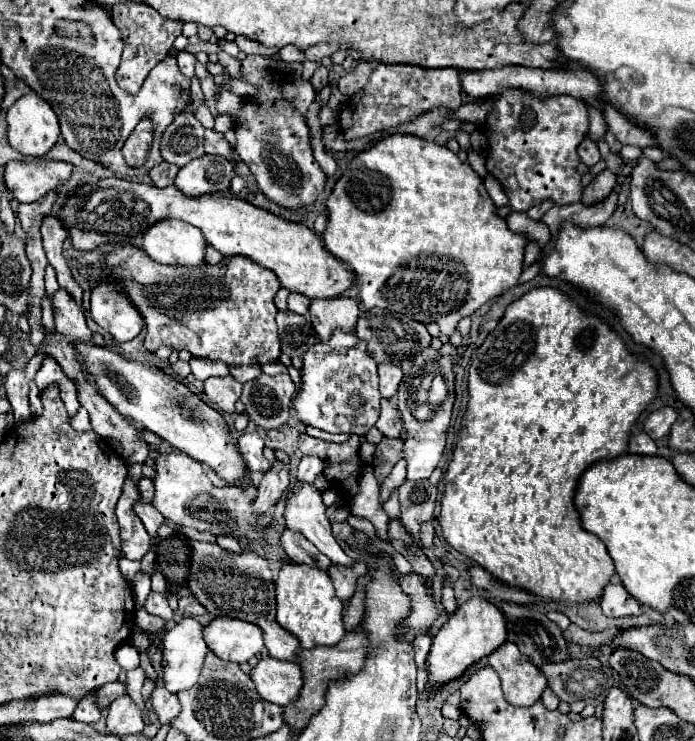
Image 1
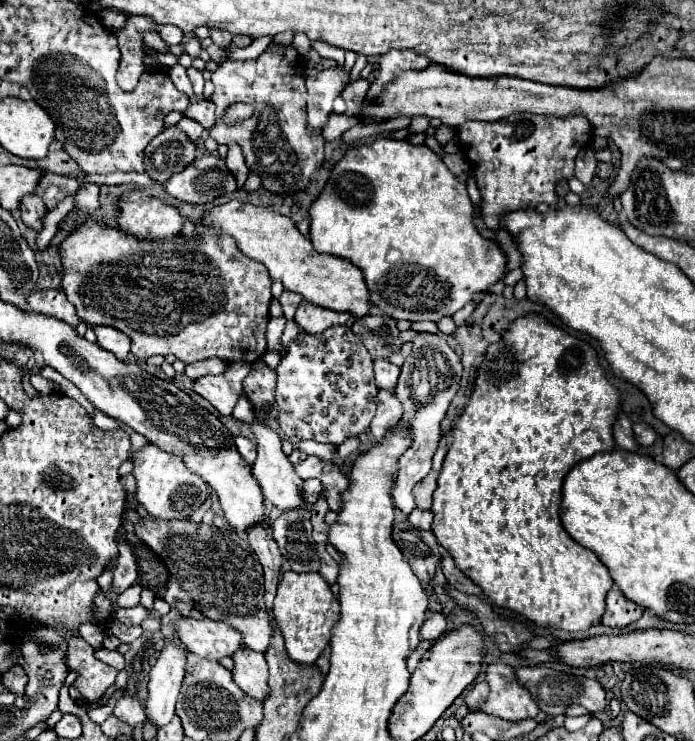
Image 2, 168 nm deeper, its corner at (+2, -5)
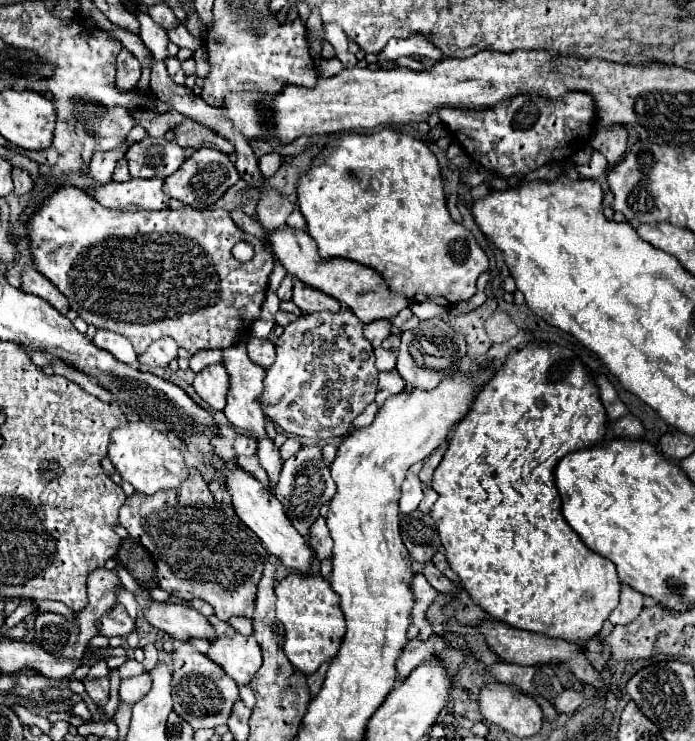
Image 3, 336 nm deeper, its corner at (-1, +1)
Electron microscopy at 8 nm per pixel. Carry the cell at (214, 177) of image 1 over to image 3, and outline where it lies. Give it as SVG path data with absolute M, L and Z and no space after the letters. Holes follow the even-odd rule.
M200 147L180 165L178 171L174 171L170 177L164 179L164 193L170 195L172 199L182 201L184 205L194 207L194 209L208 209L234 183L238 183L238 179L240 179L240 175L226 153L212 149L212 147Z

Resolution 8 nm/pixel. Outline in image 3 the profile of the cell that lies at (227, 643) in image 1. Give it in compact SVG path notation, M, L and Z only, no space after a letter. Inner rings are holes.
M154 603L154 605L146 605L142 609L142 615L156 629L160 629L180 641L190 641L190 639L212 641L216 637L210 621L188 605Z

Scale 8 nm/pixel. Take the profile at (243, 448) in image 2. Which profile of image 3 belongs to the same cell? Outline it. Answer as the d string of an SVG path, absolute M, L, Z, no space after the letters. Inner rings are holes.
M236 435L234 439L234 453L236 455L254 455L256 453L256 441L252 437L246 437L246 435Z

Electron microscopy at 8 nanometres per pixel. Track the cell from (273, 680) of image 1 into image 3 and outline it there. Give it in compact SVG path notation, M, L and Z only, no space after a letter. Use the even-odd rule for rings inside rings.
M222 635L212 641L206 655L216 661L238 685L248 685L262 667L262 651L254 637Z

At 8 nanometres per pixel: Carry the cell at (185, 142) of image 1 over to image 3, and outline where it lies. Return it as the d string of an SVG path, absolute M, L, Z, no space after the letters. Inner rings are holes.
M146 137L126 151L130 175L140 179L166 179L184 163L184 159L186 149L166 137Z

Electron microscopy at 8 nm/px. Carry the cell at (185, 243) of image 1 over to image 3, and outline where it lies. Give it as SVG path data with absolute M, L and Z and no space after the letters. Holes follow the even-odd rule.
M130 179L124 183L110 181L96 187L100 205L114 211L164 211L170 197L162 191L162 179Z

